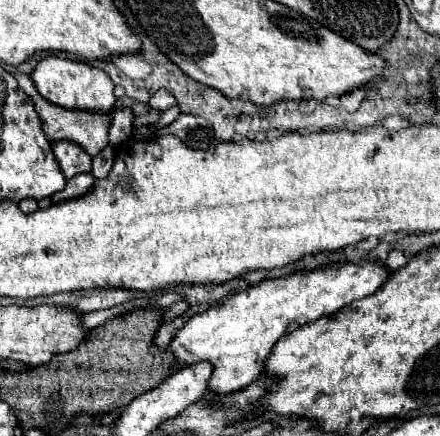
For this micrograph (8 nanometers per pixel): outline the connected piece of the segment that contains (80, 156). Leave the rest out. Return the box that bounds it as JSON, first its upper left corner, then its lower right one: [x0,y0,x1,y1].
[53,142,93,178]

